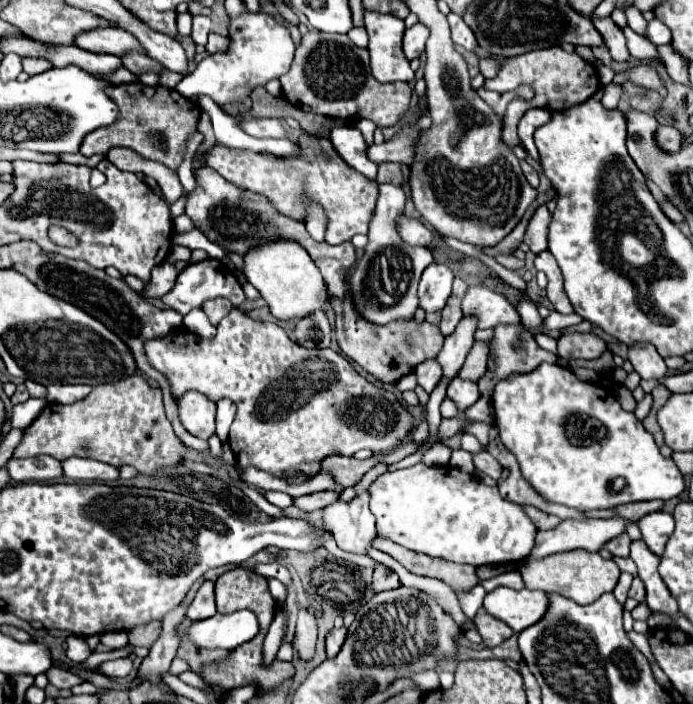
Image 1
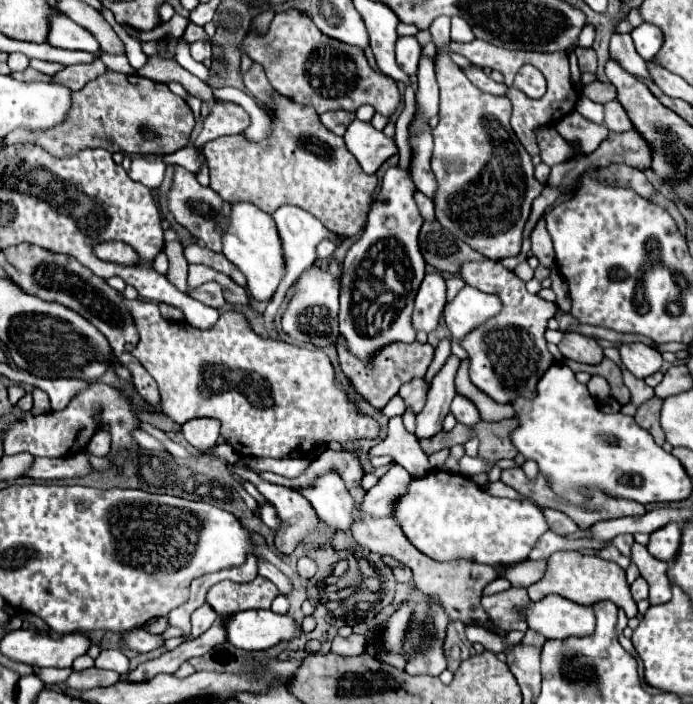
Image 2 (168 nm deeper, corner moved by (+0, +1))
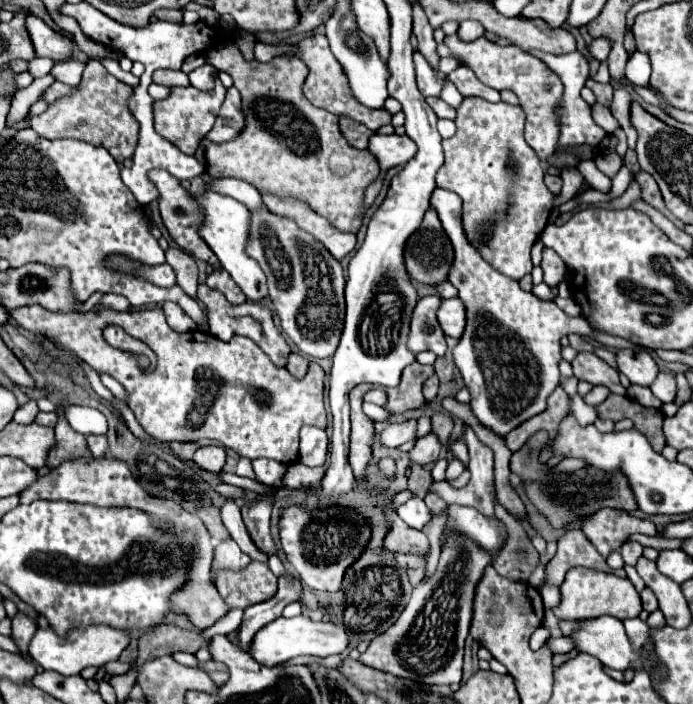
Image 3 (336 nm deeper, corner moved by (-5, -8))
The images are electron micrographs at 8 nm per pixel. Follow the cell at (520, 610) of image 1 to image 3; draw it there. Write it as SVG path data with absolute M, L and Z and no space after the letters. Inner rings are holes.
M598 616L598 618L590 618L590 620L578 620L576 622L578 628L570 634L570 638L576 644L576 650L586 652L596 656L604 666L614 668L614 670L626 670L626 668L634 668L634 670L646 670L642 664L642 652L640 648L634 650L628 642L628 636L624 632L624 626L620 620L612 618L612 616Z

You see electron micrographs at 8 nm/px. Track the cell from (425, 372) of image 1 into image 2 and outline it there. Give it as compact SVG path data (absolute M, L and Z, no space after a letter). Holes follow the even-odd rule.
M423 379L419 381L411 381L407 385L403 385L403 389L399 393L407 393L407 397L403 397L405 401L405 407L411 409L415 415L423 409L425 405L425 399L427 399L427 385Z

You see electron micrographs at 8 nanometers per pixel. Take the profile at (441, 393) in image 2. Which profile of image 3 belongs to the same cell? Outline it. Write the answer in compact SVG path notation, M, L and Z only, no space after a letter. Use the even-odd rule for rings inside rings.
M428 432L426 436L418 438L416 440L416 446L410 450L410 460L412 462L418 462L418 464L430 464L430 462L436 462L438 456L440 456L440 440L434 432Z

